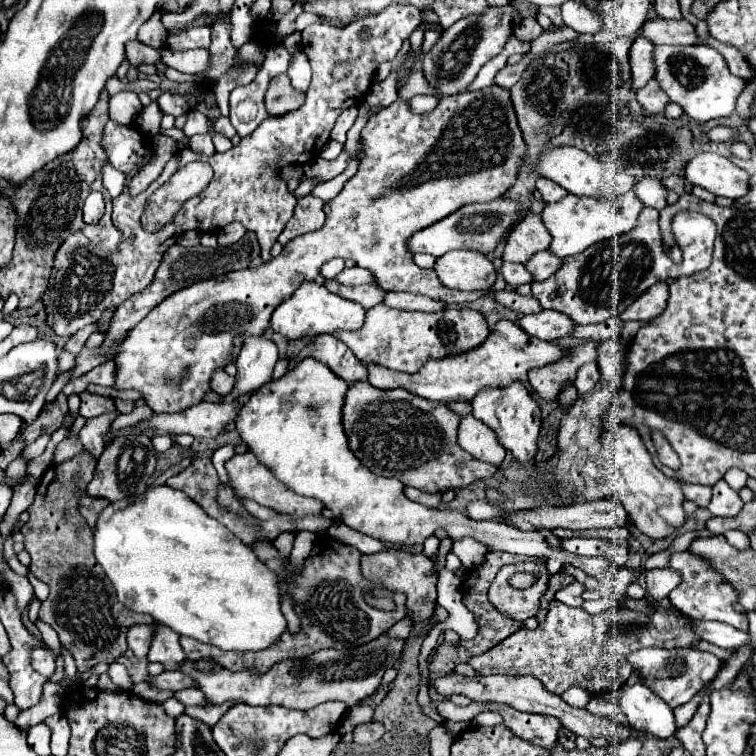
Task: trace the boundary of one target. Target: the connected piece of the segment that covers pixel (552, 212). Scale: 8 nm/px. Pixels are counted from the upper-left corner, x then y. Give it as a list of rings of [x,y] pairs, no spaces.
[[[629,191],[617,199],[595,199],[595,197],[567,195],[557,203],[549,203],[543,209],[543,223],[553,237],[549,251],[555,257],[565,259],[569,255],[585,251],[589,245],[593,245],[597,241],[619,237],[635,227],[637,215],[641,209],[643,209],[643,203],[635,197],[633,191]]]

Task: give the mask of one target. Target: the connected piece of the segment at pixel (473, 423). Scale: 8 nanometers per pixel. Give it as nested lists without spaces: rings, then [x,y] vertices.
[[[471,413],[461,417],[459,423],[459,445],[473,453],[473,457],[499,465],[505,457],[505,447],[497,441],[497,435],[479,419],[475,419]]]

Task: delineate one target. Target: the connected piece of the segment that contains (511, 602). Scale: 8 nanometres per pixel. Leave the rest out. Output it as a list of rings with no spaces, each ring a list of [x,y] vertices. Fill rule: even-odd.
[[[539,563],[507,565],[493,579],[491,589],[489,589],[489,601],[501,613],[505,613],[505,615],[509,615],[513,619],[525,621],[525,619],[537,615],[537,611],[539,611],[539,599],[547,591],[547,585],[549,585],[549,573],[547,573],[545,565],[539,565]],[[521,571],[537,575],[537,581],[525,590],[515,589],[509,583],[509,579],[515,573],[521,573]]]

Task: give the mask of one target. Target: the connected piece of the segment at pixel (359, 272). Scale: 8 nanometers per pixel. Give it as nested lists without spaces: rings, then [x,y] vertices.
[[[359,265],[351,267],[351,269],[343,269],[337,277],[339,283],[343,285],[367,285],[367,283],[377,283],[373,273],[369,273],[369,269],[361,269]]]

